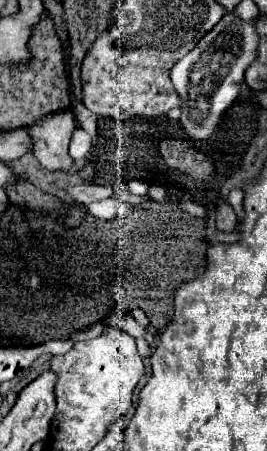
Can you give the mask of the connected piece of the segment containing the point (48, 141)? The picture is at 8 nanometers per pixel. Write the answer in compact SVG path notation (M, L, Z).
M70 110L44 116L28 130L34 136L32 152L46 170L70 172L74 168L74 160L68 154L68 142L72 138L72 132L76 130L74 116Z

